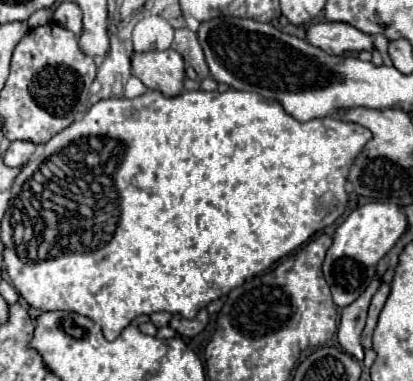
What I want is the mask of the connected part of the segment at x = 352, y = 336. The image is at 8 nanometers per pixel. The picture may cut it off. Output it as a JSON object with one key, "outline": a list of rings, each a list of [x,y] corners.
{"outline":[[[374,276],[367,290],[349,306],[343,308],[341,312],[341,324],[339,324],[339,344],[341,348],[355,356],[359,362],[363,362],[363,346],[361,346],[361,332],[365,326],[365,318],[367,318],[367,310],[369,310],[369,302],[373,294],[377,292],[382,281],[379,276]]]}

